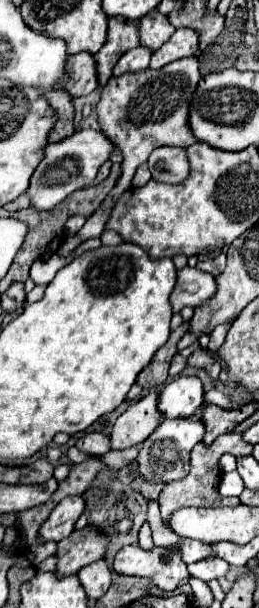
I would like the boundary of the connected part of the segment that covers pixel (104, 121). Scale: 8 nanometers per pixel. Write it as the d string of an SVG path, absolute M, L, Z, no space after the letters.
M195 57L177 59L175 63L169 63L167 67L153 71L147 69L139 75L121 75L111 77L109 83L101 91L101 99L95 107L97 121L101 125L101 131L123 151L123 163L121 163L121 177L117 179L115 187L109 191L109 195L103 199L99 209L85 221L81 231L75 237L67 237L57 255L69 257L83 241L91 237L99 237L105 229L105 223L111 215L111 209L115 207L119 195L131 187L131 179L135 175L135 169L147 161L151 151L155 147L163 145L177 145L177 147L189 147L195 143L195 137L191 135L191 129L187 127L187 111L189 103L195 93L195 85L199 83L199 63Z

